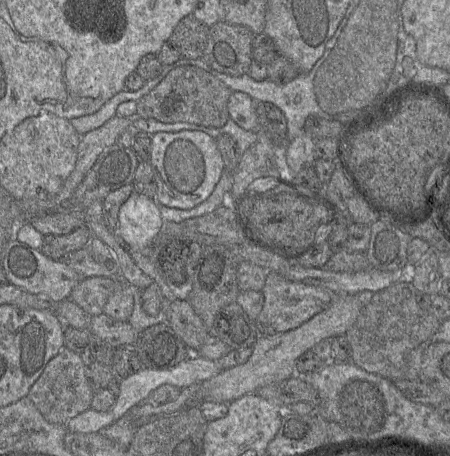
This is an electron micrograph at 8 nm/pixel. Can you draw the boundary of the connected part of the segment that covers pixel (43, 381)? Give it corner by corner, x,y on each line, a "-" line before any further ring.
64,346
44,368
31,386
28,398
50,423
66,424
67,421
91,408
93,390
86,376
86,365
79,354

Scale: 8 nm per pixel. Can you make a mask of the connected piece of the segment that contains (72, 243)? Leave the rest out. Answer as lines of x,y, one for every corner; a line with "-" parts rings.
86,224
69,234
45,235
41,252
55,261
62,261
69,253
85,247
92,237
92,232

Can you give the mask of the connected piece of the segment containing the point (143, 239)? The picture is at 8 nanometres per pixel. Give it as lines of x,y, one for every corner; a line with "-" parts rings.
134,191
119,209
116,233
132,250
145,252
162,224
161,212
153,199

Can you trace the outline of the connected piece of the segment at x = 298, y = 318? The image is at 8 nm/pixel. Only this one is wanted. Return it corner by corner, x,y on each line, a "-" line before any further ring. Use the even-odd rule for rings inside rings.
268,272
261,292
264,304
256,320
260,335
277,335
296,329
334,302
334,296
328,290
290,281
277,272

